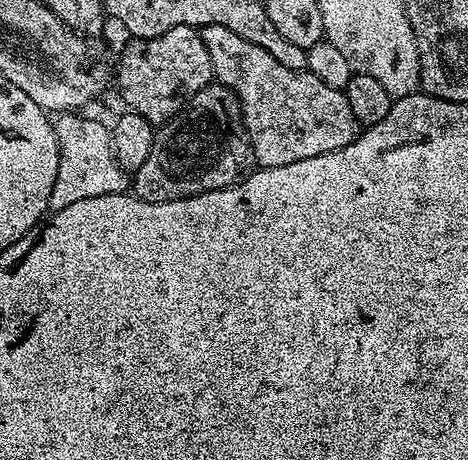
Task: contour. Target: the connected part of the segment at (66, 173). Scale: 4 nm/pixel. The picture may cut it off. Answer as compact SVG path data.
M60 112L55 115L54 125L56 127L56 139L58 140L58 180L54 180L54 192L50 192L50 200L48 201L49 211L61 210L70 204L78 204L78 200L90 200L94 196L110 196L111 194L122 194L129 189L130 178L124 169L118 164L118 160L114 156L114 148L112 147L112 136L107 125L103 126L96 118L87 118L84 112Z

